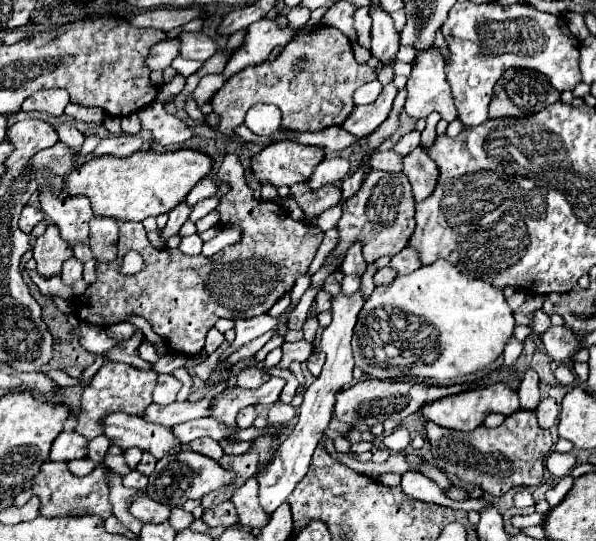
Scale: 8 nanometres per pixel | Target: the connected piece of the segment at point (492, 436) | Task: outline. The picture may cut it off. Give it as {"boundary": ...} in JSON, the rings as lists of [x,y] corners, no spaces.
{"boundary":[[[533,410],[511,414],[499,428],[479,426],[473,432],[457,432],[427,422],[425,430],[437,468],[457,482],[479,486],[493,496],[503,496],[507,490],[519,486],[539,486],[543,482],[547,454],[553,448],[549,430],[539,428]]]}

